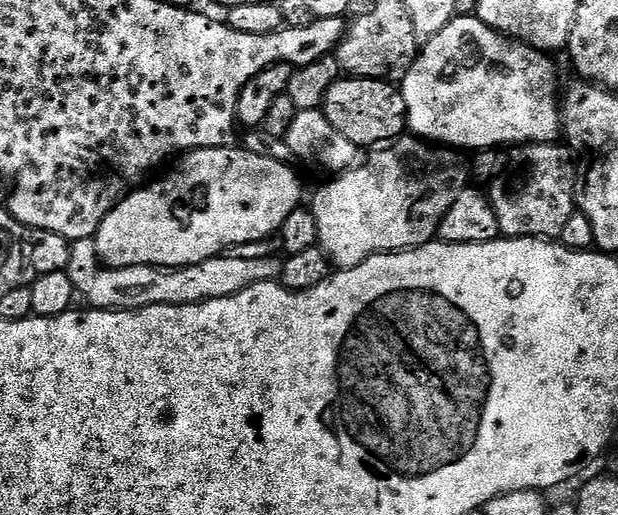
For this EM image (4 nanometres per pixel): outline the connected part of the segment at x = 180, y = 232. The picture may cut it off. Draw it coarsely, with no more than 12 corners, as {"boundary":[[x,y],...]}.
{"boundary":[[197,148],[96,231],[107,267],[185,268],[275,237],[291,163]]}

